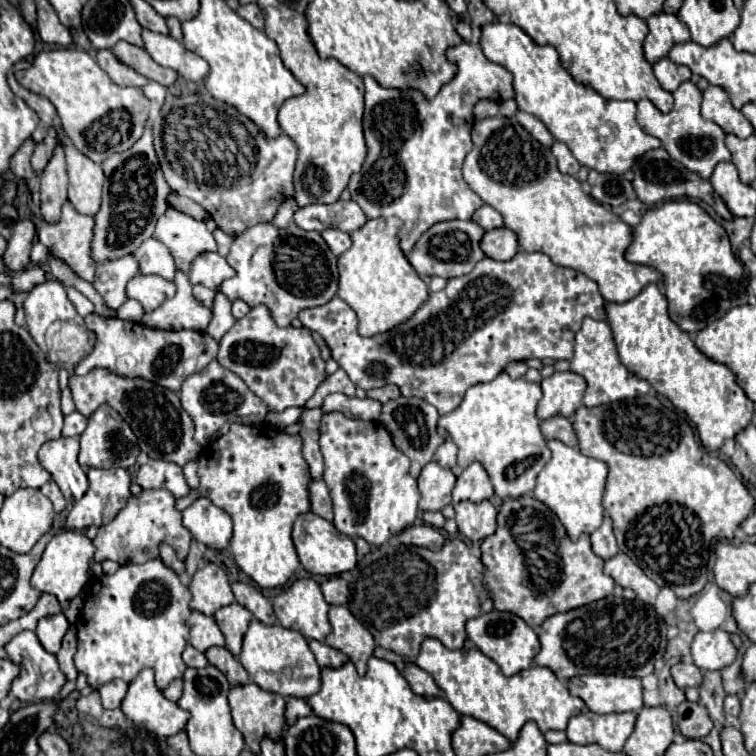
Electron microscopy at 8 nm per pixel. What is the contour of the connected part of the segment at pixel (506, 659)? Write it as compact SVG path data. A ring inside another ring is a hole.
M492 610L488 614L480 614L478 618L468 620L466 632L468 632L468 638L476 644L476 648L500 666L504 676L512 676L524 668L530 668L534 662L534 656L540 652L540 640L536 632L520 616L510 612Z

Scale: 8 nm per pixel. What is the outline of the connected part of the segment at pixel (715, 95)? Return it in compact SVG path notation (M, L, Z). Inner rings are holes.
M708 86L704 90L702 116L706 120L716 122L724 132L732 132L740 138L748 138L750 134L754 134L752 124L746 120L746 116L740 110L732 106L728 92L720 86Z

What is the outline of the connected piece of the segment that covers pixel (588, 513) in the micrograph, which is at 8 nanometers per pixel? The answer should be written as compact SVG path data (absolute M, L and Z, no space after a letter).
M550 440L548 448L552 450L552 458L538 474L534 496L540 502L548 504L552 512L556 512L570 540L578 540L580 534L592 534L602 524L602 518L604 518L602 494L604 494L606 476L608 476L608 464L588 458L578 448L566 446L560 440Z

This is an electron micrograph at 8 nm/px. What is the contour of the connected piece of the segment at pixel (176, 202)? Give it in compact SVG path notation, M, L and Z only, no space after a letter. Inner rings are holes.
M170 192L168 204L170 204L172 208L176 208L176 210L188 214L188 216L192 216L194 220L204 220L204 218L208 216L208 212L206 212L200 204L196 204L194 200L190 200L190 198L186 198L186 196L180 196L180 194L176 194L176 192Z

